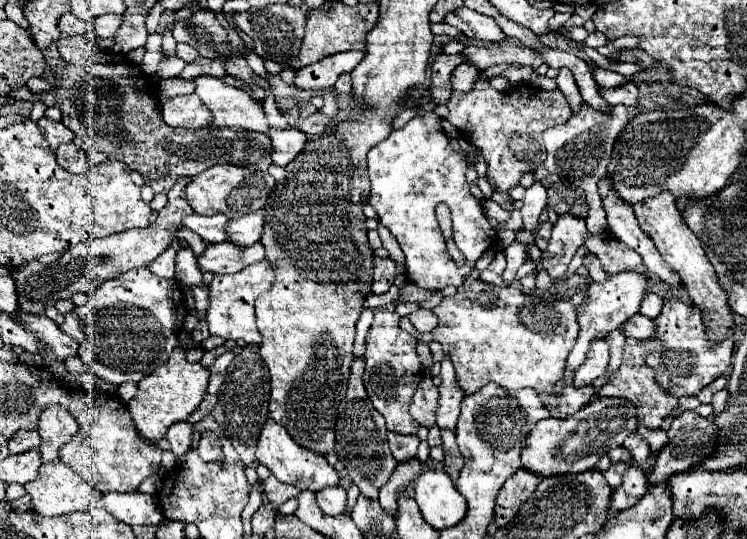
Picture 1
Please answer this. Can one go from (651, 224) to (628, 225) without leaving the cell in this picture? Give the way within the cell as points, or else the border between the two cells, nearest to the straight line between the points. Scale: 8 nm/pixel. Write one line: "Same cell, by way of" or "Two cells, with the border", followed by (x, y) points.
Two cells, with the border (633, 207), (640, 228), (652, 239), (667, 265), (670, 265), (670, 268), (680, 275), (683, 290)

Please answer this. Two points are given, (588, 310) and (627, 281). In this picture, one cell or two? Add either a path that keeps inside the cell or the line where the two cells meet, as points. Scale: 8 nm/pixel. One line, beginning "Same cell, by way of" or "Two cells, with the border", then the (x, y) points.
Same cell, by way of (608, 298)

